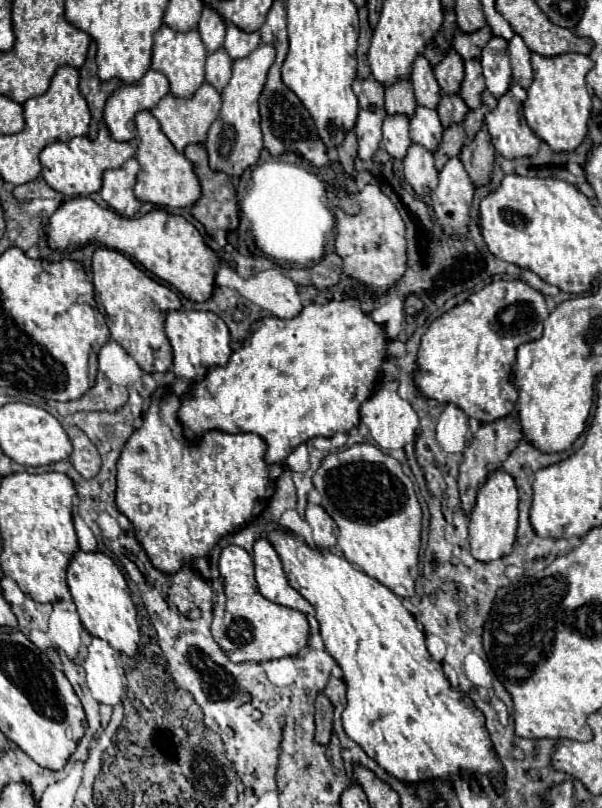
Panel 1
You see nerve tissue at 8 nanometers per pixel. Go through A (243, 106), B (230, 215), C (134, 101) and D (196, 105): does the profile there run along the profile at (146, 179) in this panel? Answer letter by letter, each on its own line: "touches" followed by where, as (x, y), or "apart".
A: apart
B: touches (196, 176)
C: touches (135, 122)
D: touches (164, 133)

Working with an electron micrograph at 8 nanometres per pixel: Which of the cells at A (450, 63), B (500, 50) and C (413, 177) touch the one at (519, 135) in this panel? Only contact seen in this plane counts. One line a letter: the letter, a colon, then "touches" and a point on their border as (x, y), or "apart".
A: apart
B: touches (504, 92)
C: apart

